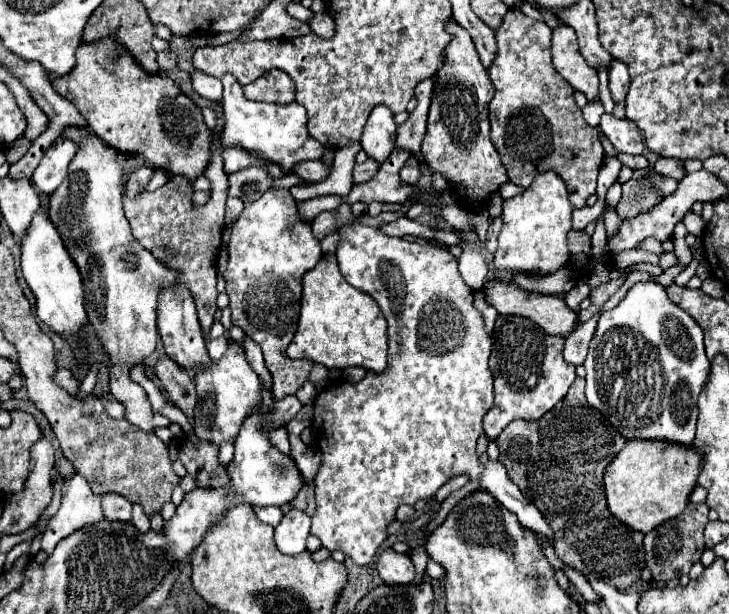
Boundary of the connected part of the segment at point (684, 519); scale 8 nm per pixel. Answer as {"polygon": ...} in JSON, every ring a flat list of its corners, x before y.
{"polygon":[[688,504,686,510,660,524,656,530,648,532,644,538,644,562,646,568,652,572,654,580,674,580,682,574,688,574,692,564,700,560,704,552,704,526,708,524,708,506,706,504]]}

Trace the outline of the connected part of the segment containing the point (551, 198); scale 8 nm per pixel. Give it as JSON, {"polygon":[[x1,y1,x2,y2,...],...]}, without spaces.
{"polygon":[[554,172,540,174,520,196,504,200,502,222,498,248,492,260,494,268,510,270,514,274,548,276,570,264,566,234,572,228,572,204,568,202,564,180]]}

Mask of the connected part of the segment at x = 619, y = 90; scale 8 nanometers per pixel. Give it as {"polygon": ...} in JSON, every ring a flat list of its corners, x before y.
{"polygon":[[614,60,608,76,610,76,610,92,612,92,614,102,624,104,624,98,628,94,628,82,630,82,628,66,624,66,624,62,620,62,620,60]]}

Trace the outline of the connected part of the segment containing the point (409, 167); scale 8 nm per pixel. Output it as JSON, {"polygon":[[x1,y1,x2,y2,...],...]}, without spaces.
{"polygon":[[410,156,404,164,404,168,400,170,400,178,404,180,404,184,416,184,420,178,420,164,414,156]]}

